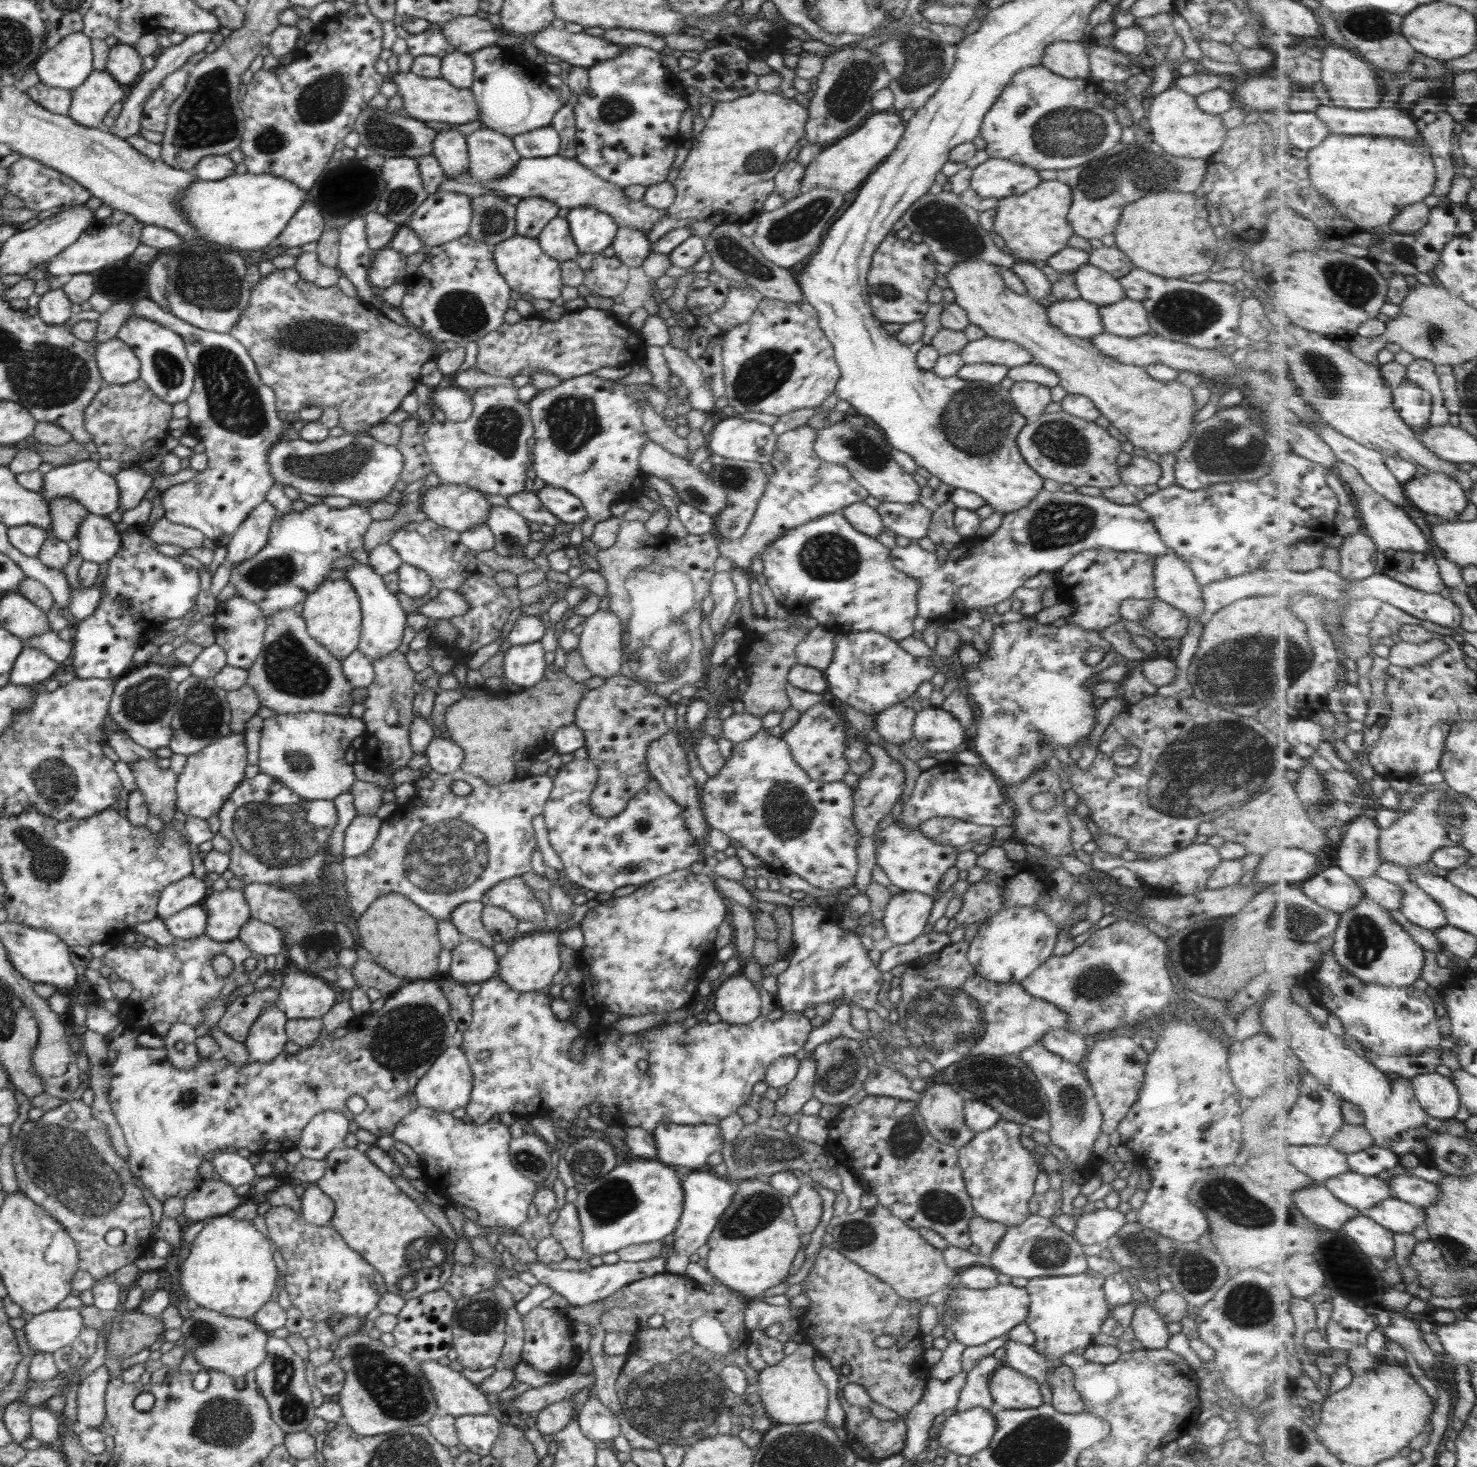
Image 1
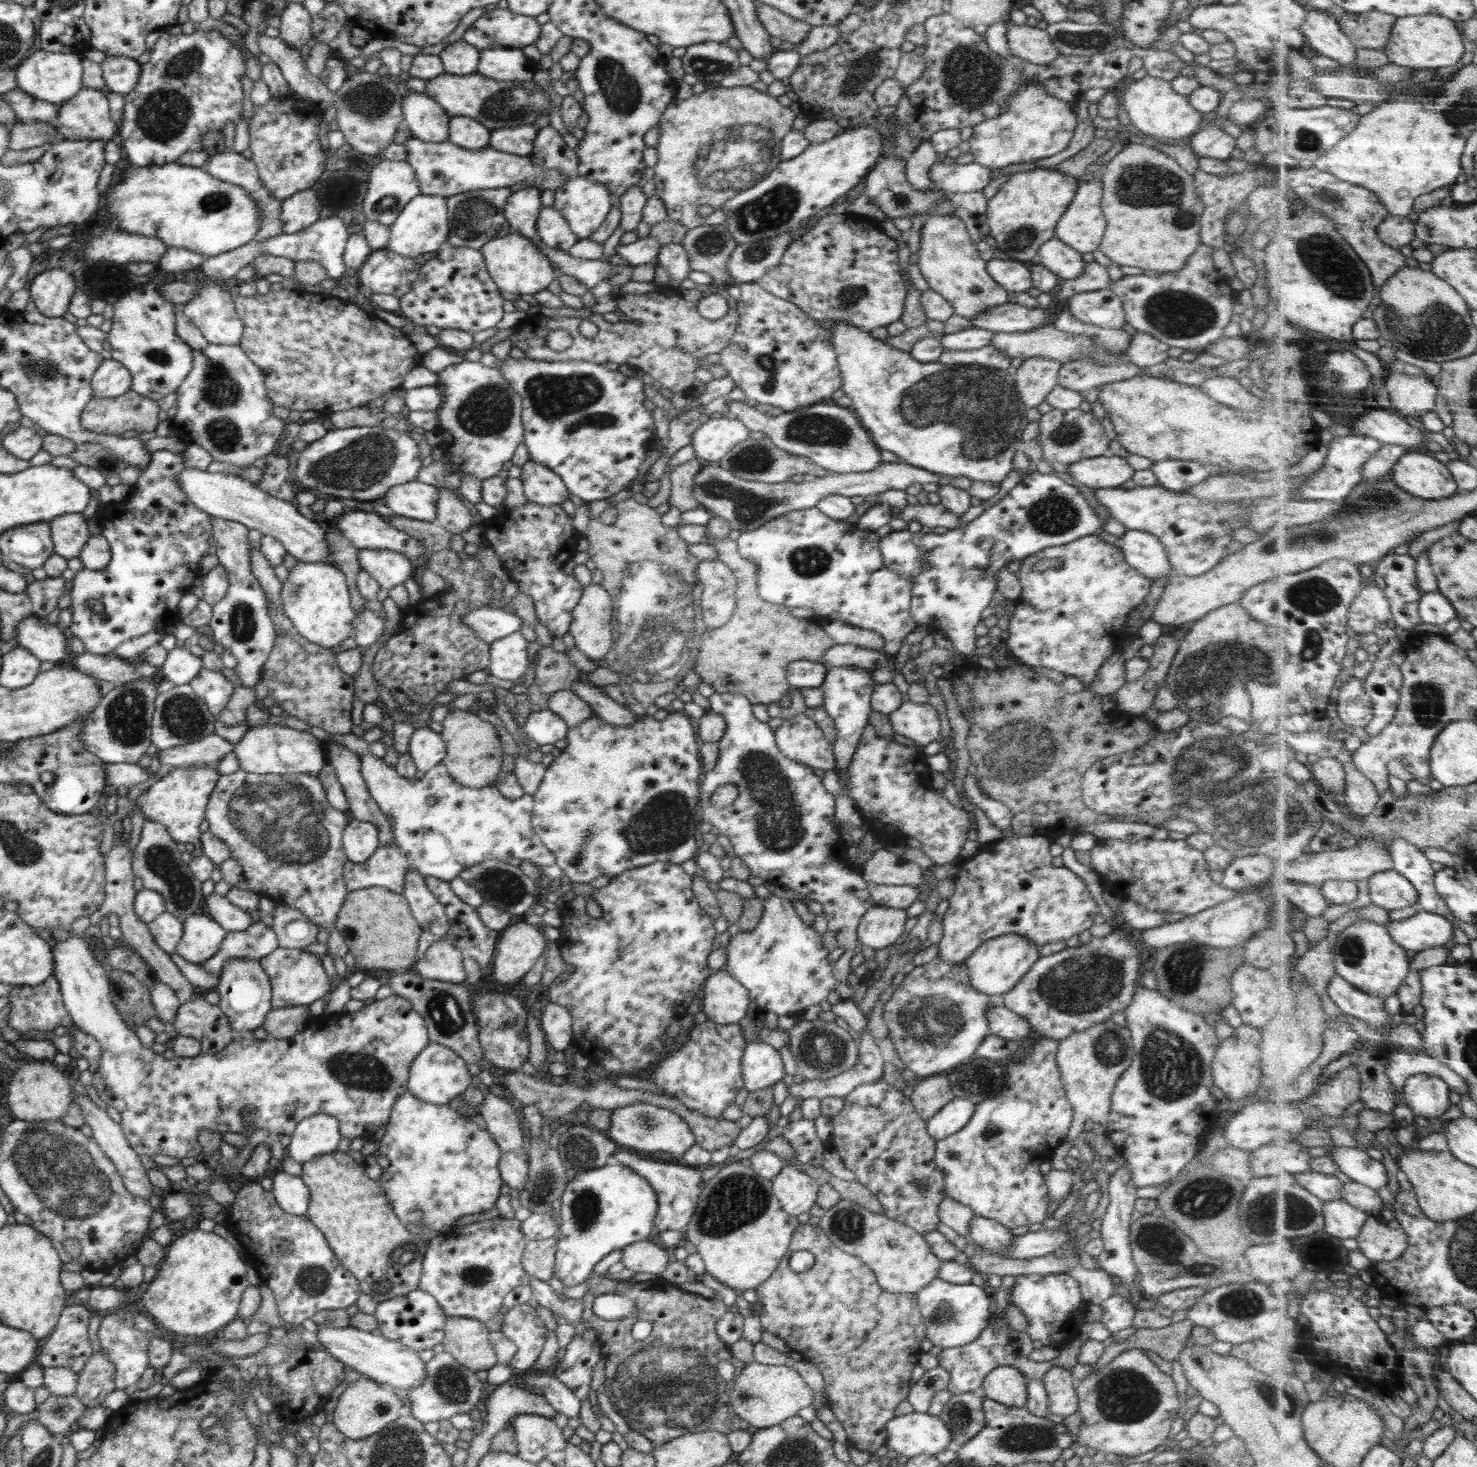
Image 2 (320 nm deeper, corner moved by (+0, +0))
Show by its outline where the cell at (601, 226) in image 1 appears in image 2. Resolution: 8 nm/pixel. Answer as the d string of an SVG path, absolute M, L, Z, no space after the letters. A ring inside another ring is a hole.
M576 174L554 192L553 210L558 211L579 240L589 236L604 222L614 202L600 182L590 182Z

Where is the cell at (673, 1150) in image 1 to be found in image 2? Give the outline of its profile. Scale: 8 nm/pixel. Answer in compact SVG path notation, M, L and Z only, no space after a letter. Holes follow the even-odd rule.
M636 1103L611 1111L610 1128L605 1134L614 1142L631 1150L644 1152L665 1152L676 1160L684 1158L684 1152L696 1144L694 1133L688 1123L680 1116L666 1108L656 1107L647 1103Z

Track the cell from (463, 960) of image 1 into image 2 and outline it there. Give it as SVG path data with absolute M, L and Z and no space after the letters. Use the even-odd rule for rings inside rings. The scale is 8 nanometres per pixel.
M437 938L423 958L412 964L411 971L422 978L463 984L466 972L462 967L463 952L444 938Z

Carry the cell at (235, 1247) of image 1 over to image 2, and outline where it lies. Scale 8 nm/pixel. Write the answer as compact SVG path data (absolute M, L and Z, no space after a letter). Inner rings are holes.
M201 1229L188 1231L168 1246L168 1252L160 1262L155 1277L141 1296L140 1303L143 1304L143 1311L147 1312L156 1324L161 1324L178 1336L198 1338L219 1334L222 1328L239 1317L239 1302L244 1289L249 1285L246 1279L248 1263L246 1258L240 1259L240 1252L234 1249L234 1246L214 1232L205 1232Z

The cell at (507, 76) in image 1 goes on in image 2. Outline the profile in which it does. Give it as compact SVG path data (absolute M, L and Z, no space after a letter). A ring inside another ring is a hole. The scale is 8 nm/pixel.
M508 47L481 50L477 66L478 73L497 81L532 81L537 70L537 62L526 57L521 49Z

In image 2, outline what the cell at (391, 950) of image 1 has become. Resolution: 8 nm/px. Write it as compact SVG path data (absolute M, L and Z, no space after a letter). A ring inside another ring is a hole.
M381 887L350 891L338 911L335 927L344 937L357 964L366 972L378 968L405 972L411 970L418 938L423 932L411 913L406 897Z

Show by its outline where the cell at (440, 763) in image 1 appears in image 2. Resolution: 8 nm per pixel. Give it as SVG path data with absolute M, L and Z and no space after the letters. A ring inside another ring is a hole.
M428 726L414 729L407 752L410 753L417 770L422 772L440 764L447 754L440 734L433 732Z

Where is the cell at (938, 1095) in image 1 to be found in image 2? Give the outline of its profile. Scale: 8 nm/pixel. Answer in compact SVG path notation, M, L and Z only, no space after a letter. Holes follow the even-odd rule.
M944 1074L919 1080L914 1086L914 1092L909 1097L918 1116L924 1121L930 1120L940 1108L944 1108L955 1094L950 1089L949 1080Z

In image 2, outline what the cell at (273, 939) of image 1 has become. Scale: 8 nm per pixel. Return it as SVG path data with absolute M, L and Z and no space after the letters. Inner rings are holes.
M211 893L205 897L203 906L203 912L226 931L241 931L253 923L248 912L234 906L225 896L218 893Z

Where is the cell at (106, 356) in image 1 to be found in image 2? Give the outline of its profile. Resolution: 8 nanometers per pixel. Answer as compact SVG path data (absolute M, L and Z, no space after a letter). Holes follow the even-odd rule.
M103 359L91 380L93 399L116 399L131 390L130 371L114 359Z

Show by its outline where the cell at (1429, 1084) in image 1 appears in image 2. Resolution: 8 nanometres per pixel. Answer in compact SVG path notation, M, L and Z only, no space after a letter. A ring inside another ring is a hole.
M1422 1074L1412 1076L1403 1093L1415 1116L1429 1119L1439 1118L1448 1112L1452 1091L1450 1084L1442 1077Z

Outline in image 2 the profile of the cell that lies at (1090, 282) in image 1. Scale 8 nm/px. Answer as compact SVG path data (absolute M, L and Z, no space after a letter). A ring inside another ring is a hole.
M1055 236L1040 245L1038 257L1050 273L1064 280L1074 280L1084 272L1083 255Z

